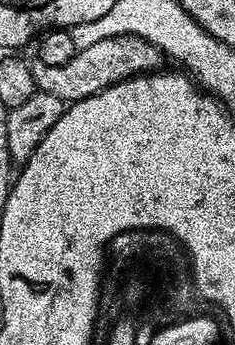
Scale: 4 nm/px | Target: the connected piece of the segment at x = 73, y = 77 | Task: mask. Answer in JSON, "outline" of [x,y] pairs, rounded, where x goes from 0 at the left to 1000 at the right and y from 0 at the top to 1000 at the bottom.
{"outline":[[[523,101],[451,107],[451,119],[400,119],[400,130],[328,148],[315,165],[298,165],[298,177],[281,177],[281,188],[196,188],[153,177],[132,186],[128,203],[162,264],[213,270],[285,304],[383,281],[468,246],[515,241],[528,229],[668,203],[685,191],[681,159],[685,139],[634,113]]]}

